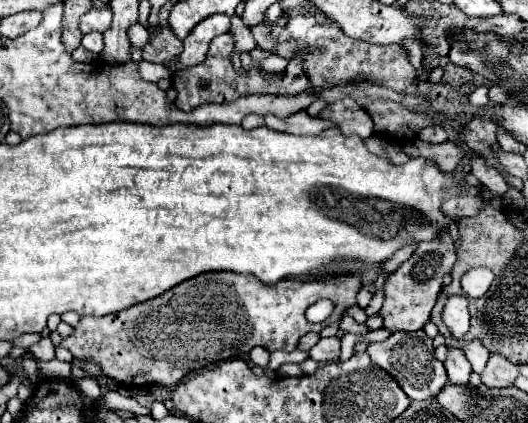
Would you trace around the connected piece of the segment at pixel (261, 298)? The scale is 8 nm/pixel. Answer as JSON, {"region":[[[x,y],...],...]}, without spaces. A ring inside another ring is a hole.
{"region":[[[210,271],[116,315],[82,317],[74,335],[62,339],[60,345],[76,359],[98,361],[104,373],[120,385],[144,387],[162,383],[164,387],[172,387],[190,371],[198,371],[208,363],[232,359],[238,353],[250,353],[256,345],[270,353],[276,349],[294,351],[300,337],[306,333],[320,333],[330,323],[340,321],[346,305],[356,305],[358,291],[360,279],[350,275],[316,281],[282,279],[276,285],[262,285],[254,275]],[[320,299],[330,299],[334,311],[324,323],[310,323],[304,311]]]}

